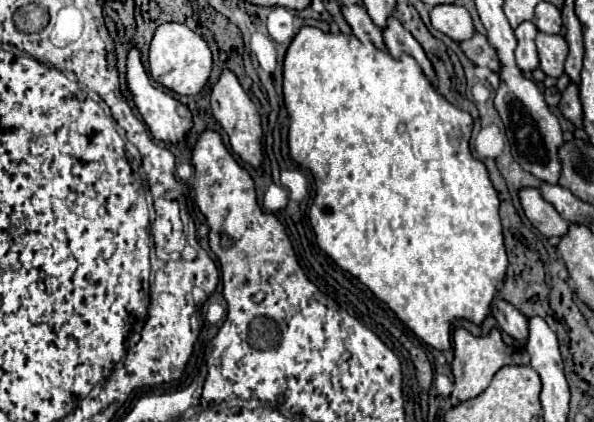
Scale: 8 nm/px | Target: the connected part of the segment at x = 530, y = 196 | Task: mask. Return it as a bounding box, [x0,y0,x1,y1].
[519,189,569,237]

